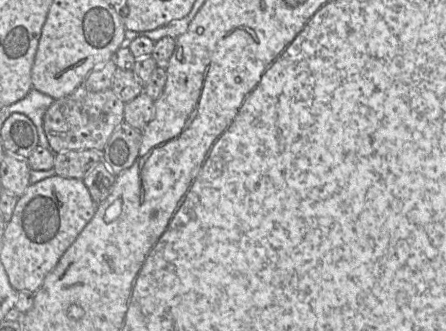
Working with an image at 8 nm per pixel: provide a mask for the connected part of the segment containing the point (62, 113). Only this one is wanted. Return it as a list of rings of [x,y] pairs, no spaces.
[[[80,87],[70,95],[55,100],[43,118],[43,128],[55,154],[73,150],[102,152],[118,125],[124,123],[125,103],[111,90],[94,92]]]

